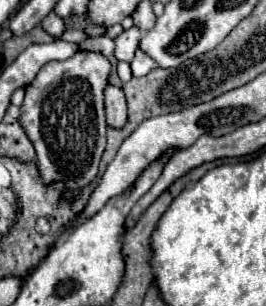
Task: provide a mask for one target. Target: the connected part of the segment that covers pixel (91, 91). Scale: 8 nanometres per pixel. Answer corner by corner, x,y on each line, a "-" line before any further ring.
78,51
70,59
46,63
36,79
26,87
26,97
22,103
20,123
36,147
38,169
46,183
64,181
66,199
74,199
82,187
86,187
98,173
98,163
106,147
106,117
104,117
104,87
108,85
110,63
100,53

